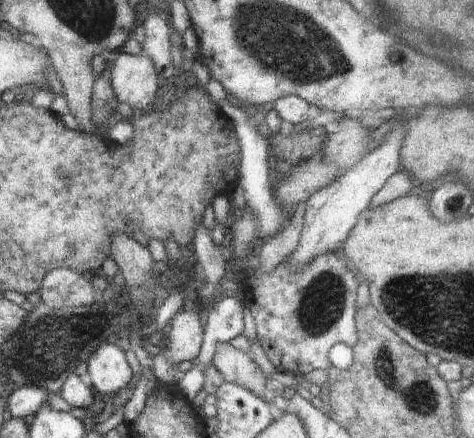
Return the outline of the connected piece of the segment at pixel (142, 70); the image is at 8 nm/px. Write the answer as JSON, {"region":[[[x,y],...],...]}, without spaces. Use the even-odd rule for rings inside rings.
{"region":[[[120,50],[112,55],[114,61],[108,76],[111,87],[121,103],[127,103],[132,109],[145,107],[153,97],[163,91],[159,73],[149,55],[128,55]]]}

